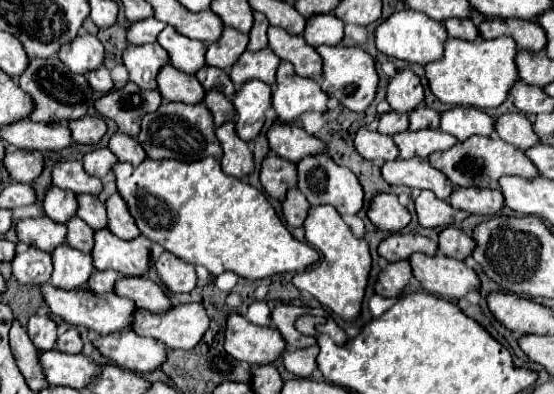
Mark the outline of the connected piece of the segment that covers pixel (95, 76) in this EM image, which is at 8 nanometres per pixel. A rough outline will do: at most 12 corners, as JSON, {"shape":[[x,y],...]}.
{"shape":[[105,66],[87,74],[91,88],[109,92],[111,74]]}

